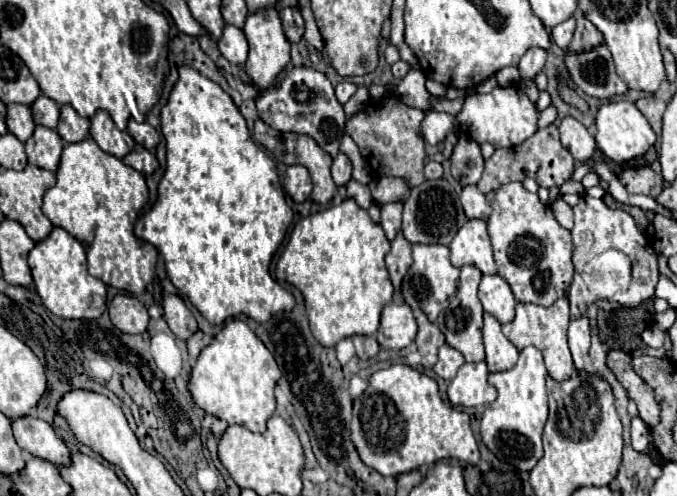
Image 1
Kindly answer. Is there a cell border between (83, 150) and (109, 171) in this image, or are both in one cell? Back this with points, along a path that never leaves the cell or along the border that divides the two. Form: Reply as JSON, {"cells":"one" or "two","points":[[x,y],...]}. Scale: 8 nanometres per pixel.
{"cells":"one","points":[[109,167]]}

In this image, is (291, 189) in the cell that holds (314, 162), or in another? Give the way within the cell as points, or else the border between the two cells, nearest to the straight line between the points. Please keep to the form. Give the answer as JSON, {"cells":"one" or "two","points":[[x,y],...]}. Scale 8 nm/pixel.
{"cells":"two","points":[[288,166],[303,165],[310,172],[310,177],[313,183],[313,189],[309,199]]}

